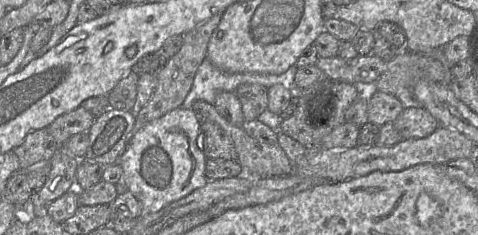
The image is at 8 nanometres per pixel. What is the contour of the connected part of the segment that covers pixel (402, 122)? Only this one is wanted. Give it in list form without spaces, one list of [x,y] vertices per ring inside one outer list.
[[[424,107],[405,108],[392,123],[402,140],[428,137],[441,126]]]

